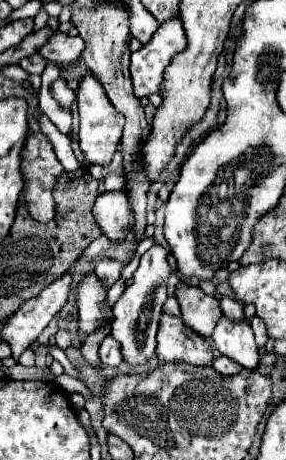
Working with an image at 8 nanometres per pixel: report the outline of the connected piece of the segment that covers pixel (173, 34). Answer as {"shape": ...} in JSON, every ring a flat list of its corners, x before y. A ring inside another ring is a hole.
{"shape":[[173,16,165,22,159,24,157,32,151,36,151,40,141,46,141,50,131,54,131,64,129,64,129,72,131,72,131,80,133,80,133,88,135,88,135,96,137,98,147,98,151,94,163,94,163,74,167,70,167,66,171,64,171,60,175,58,175,54,183,52,187,46,187,36,181,24,179,16]]}

